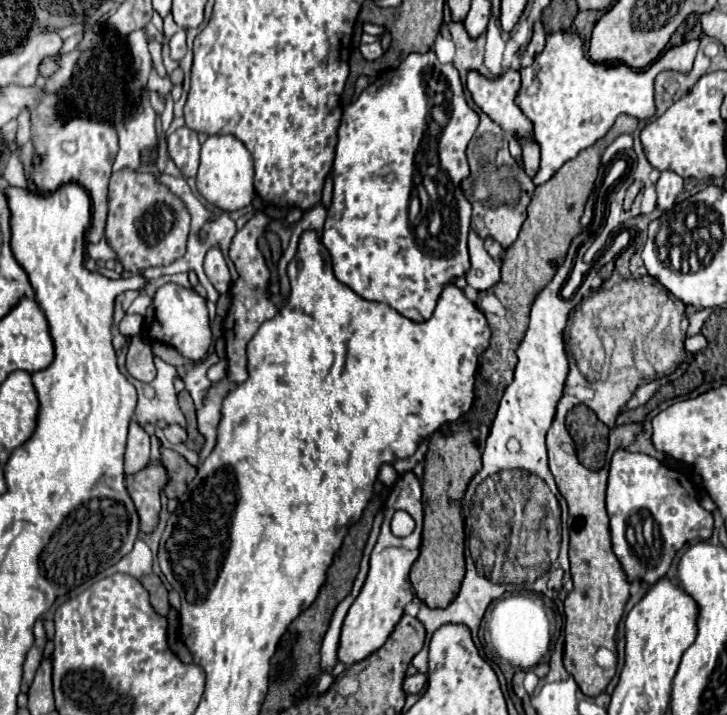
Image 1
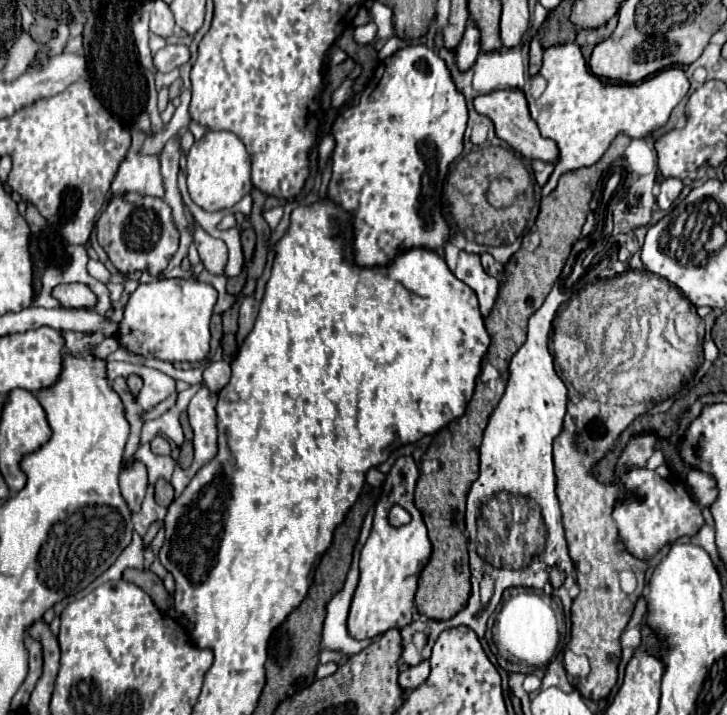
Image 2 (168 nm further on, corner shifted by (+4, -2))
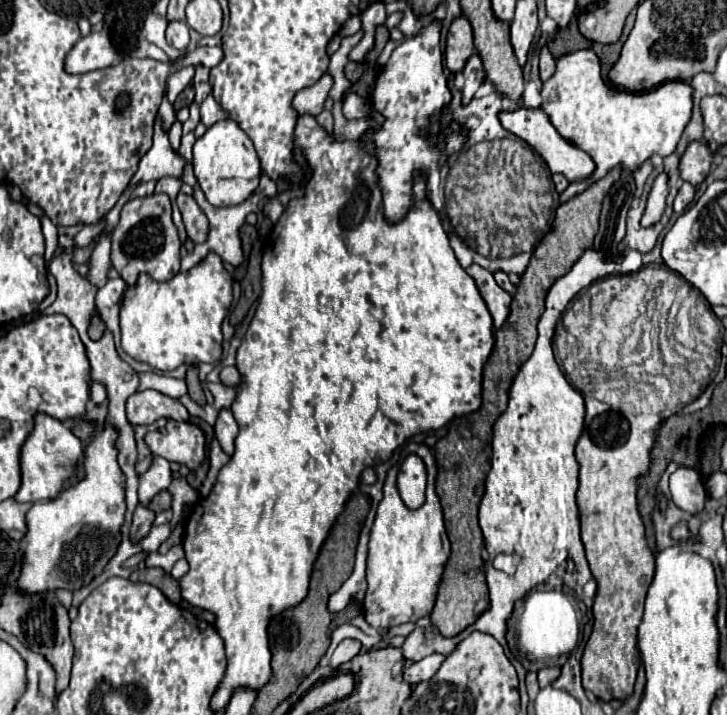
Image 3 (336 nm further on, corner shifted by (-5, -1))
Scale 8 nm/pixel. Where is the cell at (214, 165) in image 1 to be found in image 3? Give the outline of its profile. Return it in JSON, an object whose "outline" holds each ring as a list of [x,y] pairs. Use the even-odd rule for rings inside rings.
{"outline":[[[219,120],[193,146],[193,170],[199,186],[213,206],[235,206],[245,202],[257,188],[260,160],[249,136],[233,120]]]}

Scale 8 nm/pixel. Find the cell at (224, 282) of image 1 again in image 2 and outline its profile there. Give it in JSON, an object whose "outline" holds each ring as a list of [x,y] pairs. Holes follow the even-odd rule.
{"outline":[[[200,227],[192,231],[192,237],[194,237],[194,245],[200,253],[204,269],[212,275],[224,275],[224,263],[228,261],[228,249],[224,247],[224,241],[210,237]]]}

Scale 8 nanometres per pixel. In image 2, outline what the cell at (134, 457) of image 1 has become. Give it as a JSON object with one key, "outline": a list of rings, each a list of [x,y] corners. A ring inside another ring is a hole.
{"outline":[[[138,459],[124,463],[124,467],[120,471],[120,489],[122,489],[122,497],[126,499],[130,511],[140,509],[140,503],[146,493],[146,485],[148,485],[146,465]]]}

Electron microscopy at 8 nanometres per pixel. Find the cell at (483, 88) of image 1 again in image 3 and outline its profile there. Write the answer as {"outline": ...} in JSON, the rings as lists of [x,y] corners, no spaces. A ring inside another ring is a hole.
{"outline":[[[521,106],[515,112],[501,112],[499,118],[501,118],[501,124],[505,130],[523,138],[529,146],[533,146],[541,154],[541,158],[547,162],[551,174],[563,174],[569,182],[579,182],[579,180],[585,180],[593,174],[595,166],[593,166],[593,160],[589,158],[589,154],[585,154],[583,150],[579,150],[577,146],[573,146],[571,142],[561,138],[561,134],[551,126],[547,114],[541,108],[527,110]]]}

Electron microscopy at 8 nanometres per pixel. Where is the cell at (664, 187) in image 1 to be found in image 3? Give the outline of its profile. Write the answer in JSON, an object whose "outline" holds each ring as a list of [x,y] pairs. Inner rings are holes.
{"outline":[[[683,182],[683,186],[677,192],[677,198],[675,198],[675,212],[681,214],[693,202],[693,198],[695,198],[695,188],[689,182]]]}

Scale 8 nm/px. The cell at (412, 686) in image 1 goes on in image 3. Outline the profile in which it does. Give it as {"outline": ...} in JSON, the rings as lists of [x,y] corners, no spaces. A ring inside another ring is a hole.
{"outline":[[[441,654],[425,656],[423,660],[409,664],[409,666],[403,670],[403,678],[405,678],[411,686],[415,686],[415,684],[419,684],[419,682],[423,682],[423,680],[429,680],[429,678],[433,678],[433,674],[439,670],[439,666],[441,666],[443,660],[445,660],[445,656],[441,656]]]}

